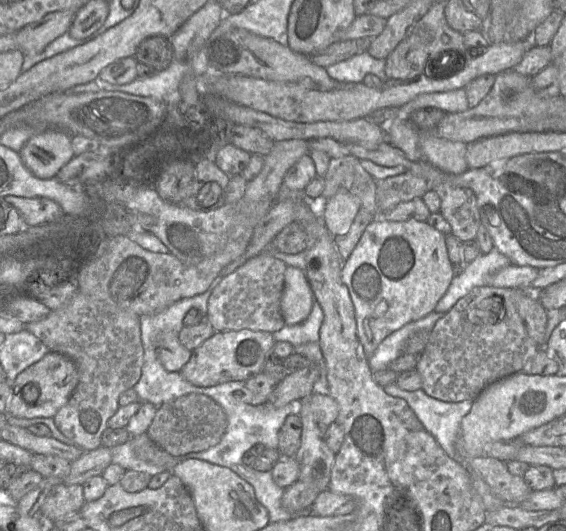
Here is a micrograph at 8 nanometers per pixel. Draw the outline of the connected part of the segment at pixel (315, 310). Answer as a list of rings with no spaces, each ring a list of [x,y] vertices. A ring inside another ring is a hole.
[[[314,298],[311,313],[306,320],[296,325],[285,325],[279,331],[272,333],[272,336],[275,342],[285,341],[293,347],[310,342],[318,343],[323,318],[323,310]]]

